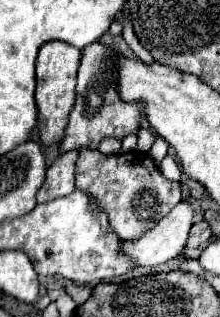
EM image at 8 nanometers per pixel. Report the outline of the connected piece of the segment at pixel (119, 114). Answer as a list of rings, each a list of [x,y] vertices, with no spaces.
[[[93,42],[83,48],[83,58],[77,76],[75,88],[75,106],[69,116],[69,124],[65,128],[65,138],[61,140],[59,150],[77,150],[77,148],[97,148],[99,140],[105,136],[125,136],[139,128],[141,110],[137,102],[123,102],[115,90],[115,60],[103,60],[101,52],[107,44]]]

